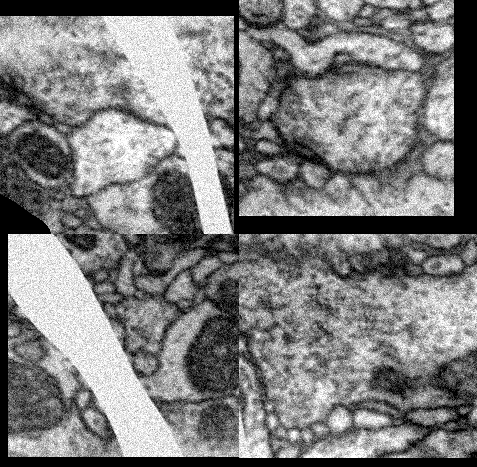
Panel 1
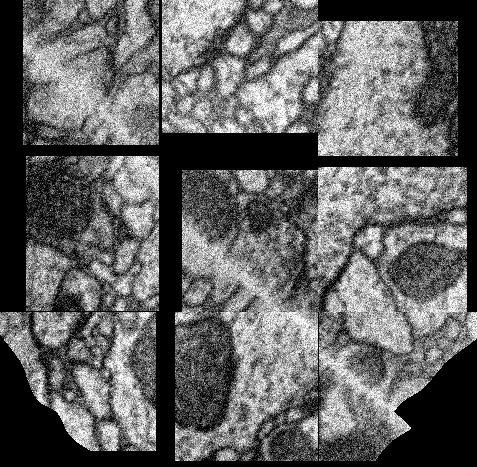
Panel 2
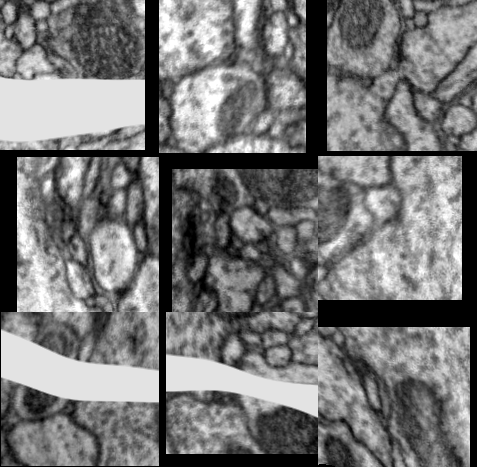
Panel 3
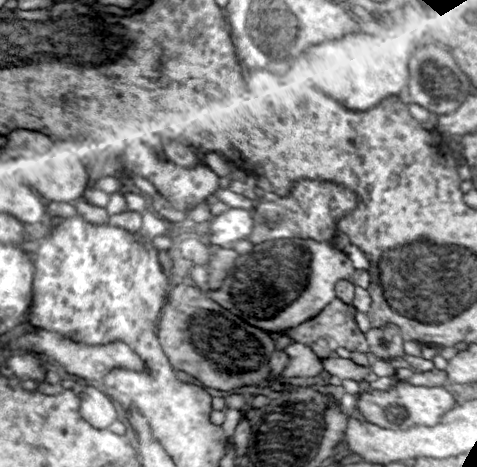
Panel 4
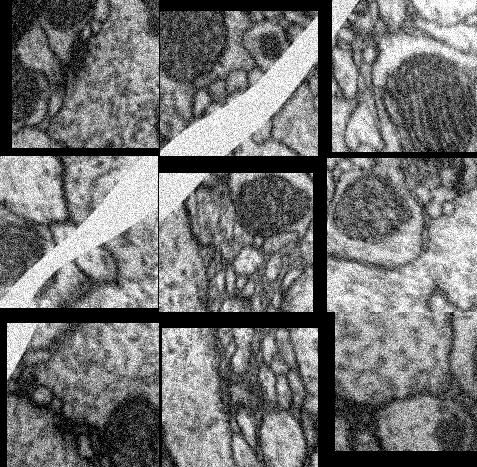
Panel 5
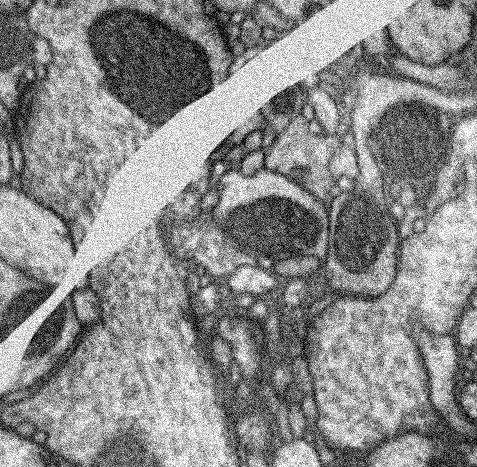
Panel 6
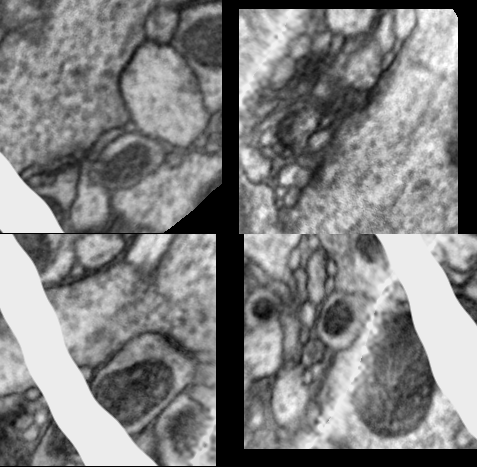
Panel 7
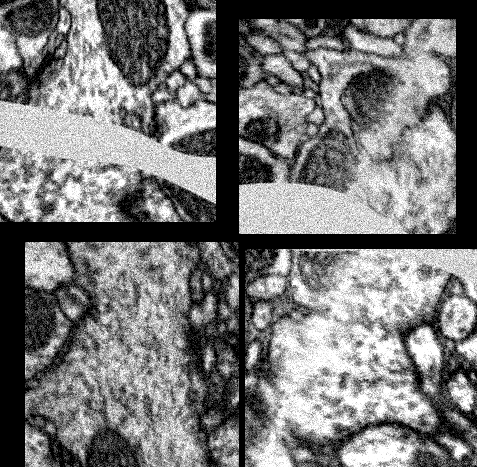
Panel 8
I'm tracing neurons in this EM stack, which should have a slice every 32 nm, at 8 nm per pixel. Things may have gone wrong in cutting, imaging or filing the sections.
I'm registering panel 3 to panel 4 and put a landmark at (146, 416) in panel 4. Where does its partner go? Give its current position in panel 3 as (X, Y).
(442, 82)

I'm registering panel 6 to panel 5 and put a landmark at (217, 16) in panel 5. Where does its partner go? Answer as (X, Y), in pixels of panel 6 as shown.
(199, 63)

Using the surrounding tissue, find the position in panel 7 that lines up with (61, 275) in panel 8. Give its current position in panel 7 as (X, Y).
(148, 54)

